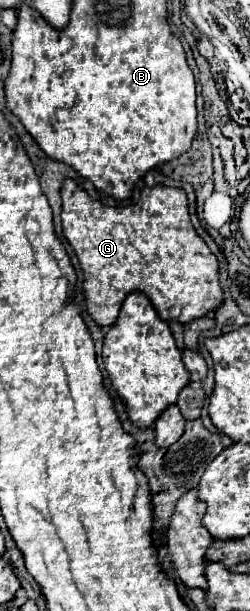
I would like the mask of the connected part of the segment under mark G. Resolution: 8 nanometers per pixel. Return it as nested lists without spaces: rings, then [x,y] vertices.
[[[66,178],[60,190],[62,196],[62,230],[68,244],[74,248],[74,254],[80,262],[84,274],[84,302],[86,312],[100,326],[112,326],[120,304],[128,292],[142,292],[150,298],[156,312],[162,320],[178,320],[190,322],[194,318],[204,316],[210,310],[216,310],[222,300],[222,288],[218,284],[218,260],[208,250],[206,242],[196,234],[190,224],[188,200],[182,188],[170,188],[156,184],[152,188],[144,188],[136,202],[128,202],[126,206],[100,206],[94,208],[92,198],[76,186],[74,180]]]

